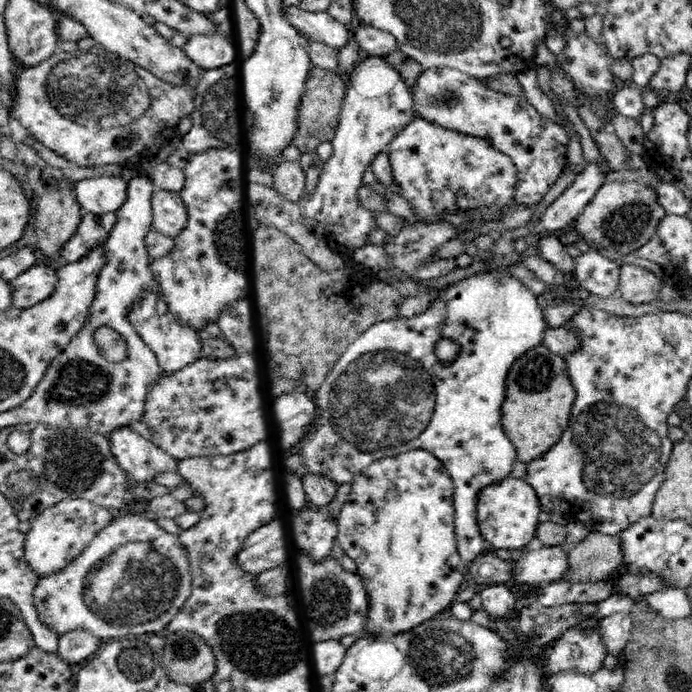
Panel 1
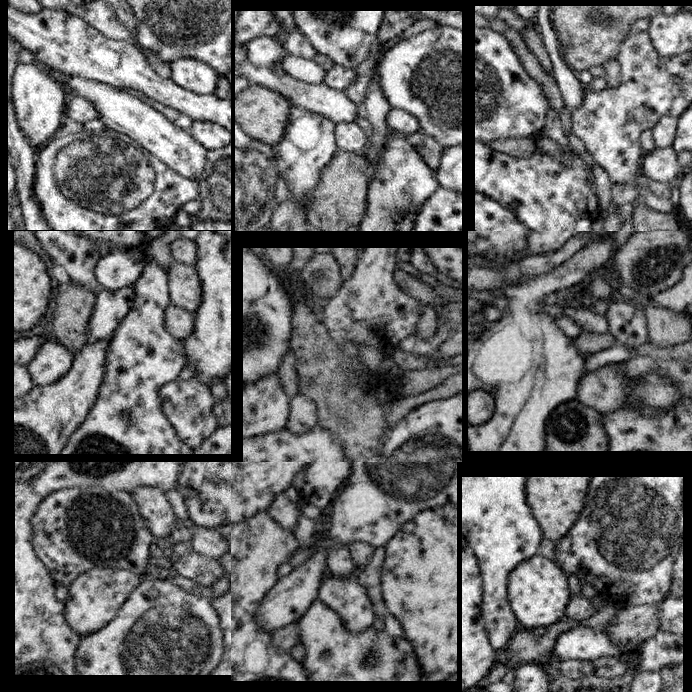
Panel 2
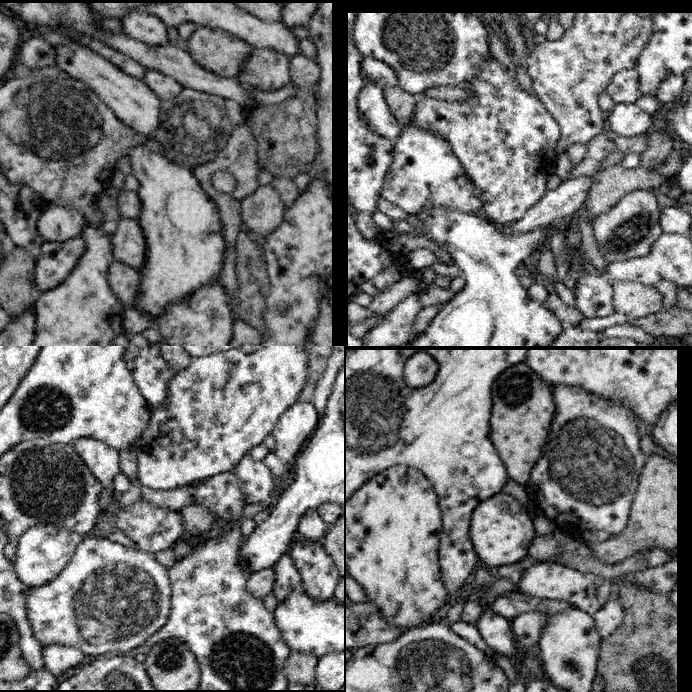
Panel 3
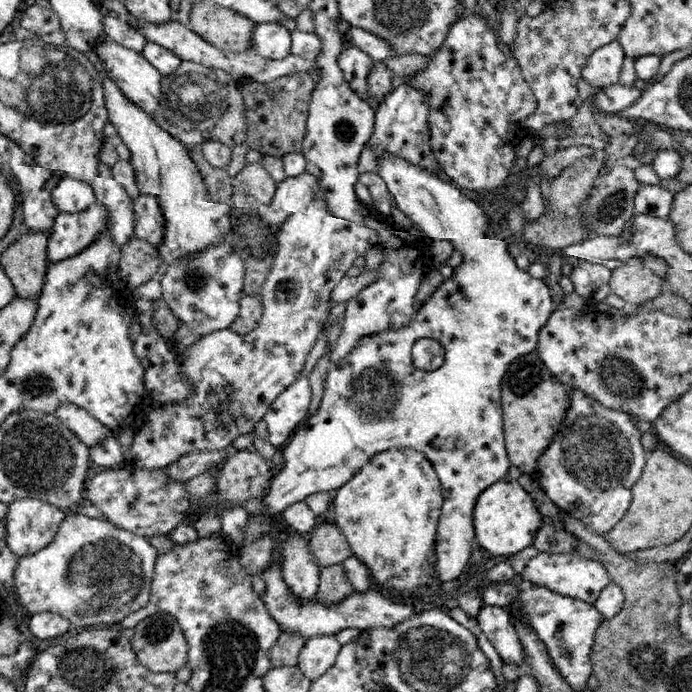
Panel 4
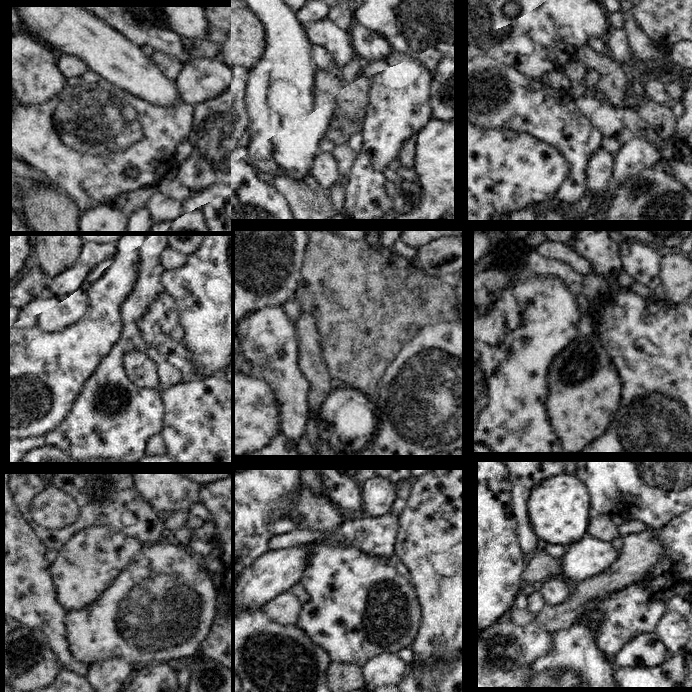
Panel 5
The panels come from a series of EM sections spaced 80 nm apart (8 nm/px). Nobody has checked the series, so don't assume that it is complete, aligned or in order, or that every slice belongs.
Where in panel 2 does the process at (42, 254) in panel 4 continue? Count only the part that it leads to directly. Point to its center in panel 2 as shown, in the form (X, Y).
(72, 328)

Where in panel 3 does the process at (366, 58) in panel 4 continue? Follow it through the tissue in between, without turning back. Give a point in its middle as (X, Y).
(374, 108)

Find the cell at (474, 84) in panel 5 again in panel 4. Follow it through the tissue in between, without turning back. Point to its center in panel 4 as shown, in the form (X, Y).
(478, 101)

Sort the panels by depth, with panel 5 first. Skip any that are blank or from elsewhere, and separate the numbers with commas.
5, 1, 2, 3, 4

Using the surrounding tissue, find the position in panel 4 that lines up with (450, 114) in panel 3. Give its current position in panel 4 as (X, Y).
(428, 86)

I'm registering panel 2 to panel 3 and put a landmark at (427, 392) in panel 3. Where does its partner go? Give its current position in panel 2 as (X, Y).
(483, 430)

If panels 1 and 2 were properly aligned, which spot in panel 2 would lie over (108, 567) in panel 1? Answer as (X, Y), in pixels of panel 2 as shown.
(141, 633)

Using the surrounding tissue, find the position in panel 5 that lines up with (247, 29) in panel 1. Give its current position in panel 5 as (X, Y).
(257, 35)

